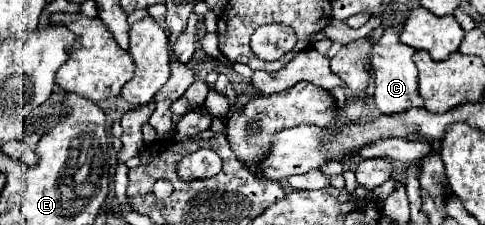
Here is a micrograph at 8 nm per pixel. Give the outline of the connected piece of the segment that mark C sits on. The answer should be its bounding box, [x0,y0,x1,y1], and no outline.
[371,27,423,115]

